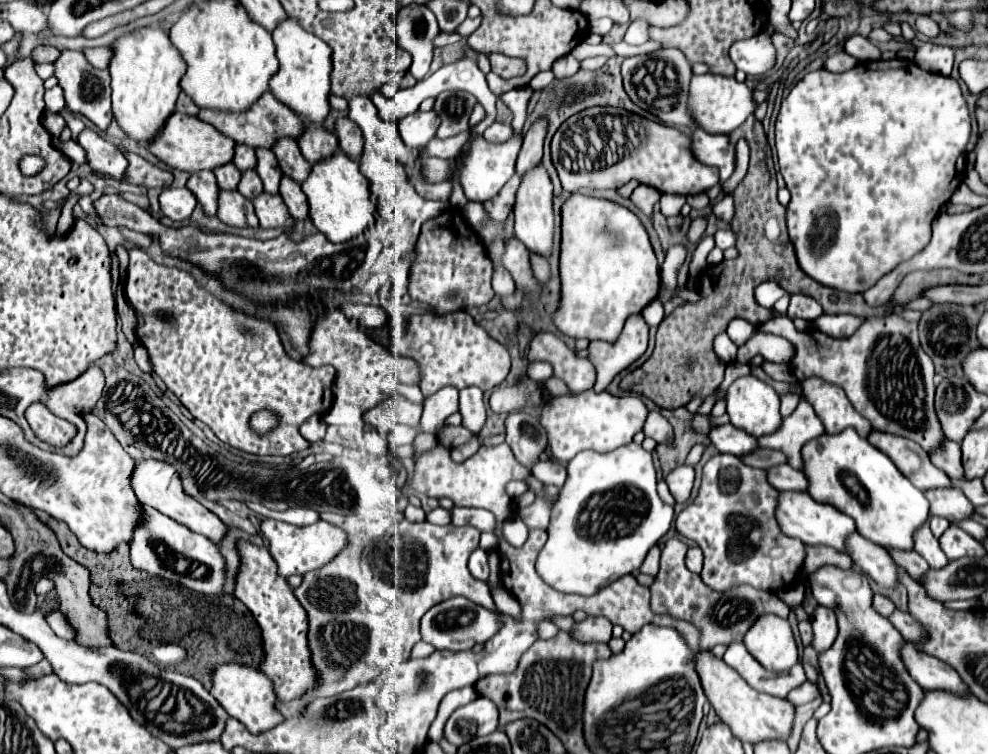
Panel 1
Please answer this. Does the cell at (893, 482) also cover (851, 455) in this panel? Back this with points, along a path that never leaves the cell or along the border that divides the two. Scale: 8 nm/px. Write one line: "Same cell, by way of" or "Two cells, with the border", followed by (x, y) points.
Same cell, by way of (891, 491), (863, 473), (851, 467)

